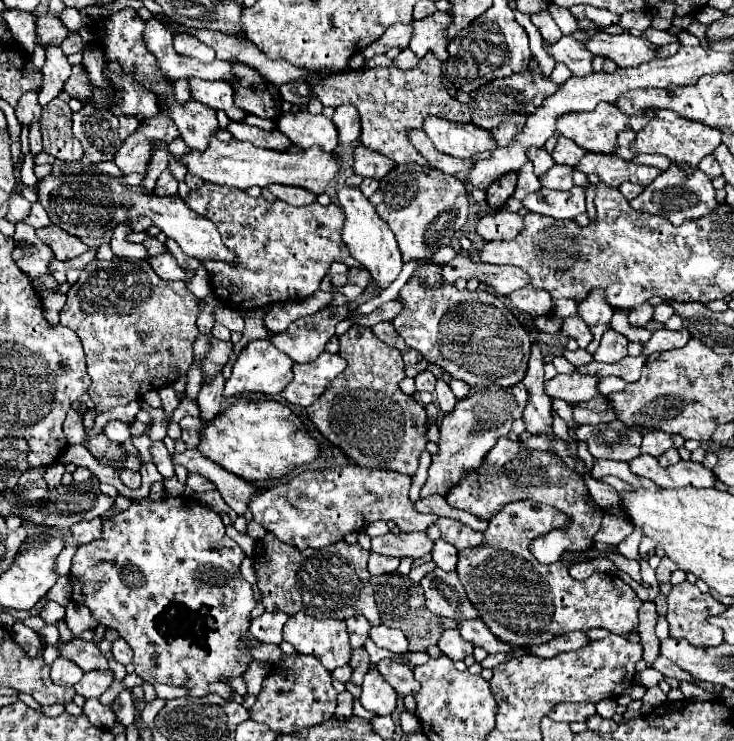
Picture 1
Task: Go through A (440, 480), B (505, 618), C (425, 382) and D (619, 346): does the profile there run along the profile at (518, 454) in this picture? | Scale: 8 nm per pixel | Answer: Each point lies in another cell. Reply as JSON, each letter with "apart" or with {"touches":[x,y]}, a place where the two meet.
{"A":{"touches":[479,467]},"B":{"touches":[542,534]},"C":"apart","D":"apart"}

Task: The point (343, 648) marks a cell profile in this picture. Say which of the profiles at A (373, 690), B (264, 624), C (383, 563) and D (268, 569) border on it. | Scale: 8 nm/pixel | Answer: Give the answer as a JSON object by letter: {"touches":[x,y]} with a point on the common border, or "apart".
{"A":"apart","B":{"touches":[283,627]},"C":"apart","D":{"touches":[315,617]}}

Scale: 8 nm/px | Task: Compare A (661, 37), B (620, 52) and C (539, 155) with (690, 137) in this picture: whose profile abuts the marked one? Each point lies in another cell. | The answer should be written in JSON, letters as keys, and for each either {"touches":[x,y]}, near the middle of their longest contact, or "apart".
{"A":"apart","B":"apart","C":"apart"}

